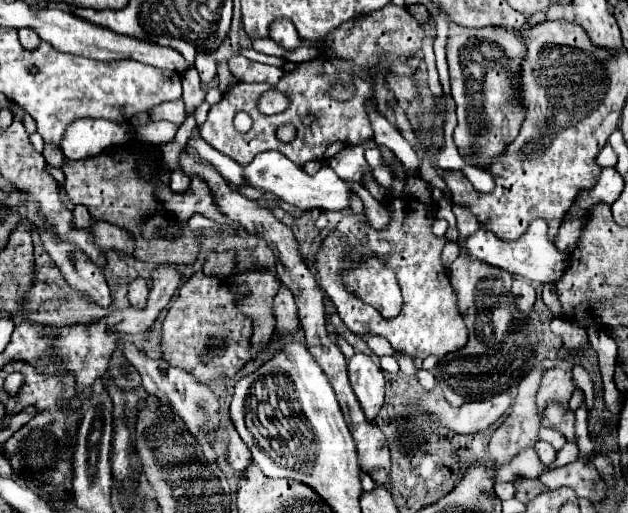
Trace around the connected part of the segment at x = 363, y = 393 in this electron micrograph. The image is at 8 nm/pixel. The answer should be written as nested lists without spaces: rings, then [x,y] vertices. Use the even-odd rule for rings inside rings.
[[[355,352],[349,360],[349,382],[367,420],[373,422],[385,396],[385,378],[381,368],[373,364],[371,356],[365,352]]]

